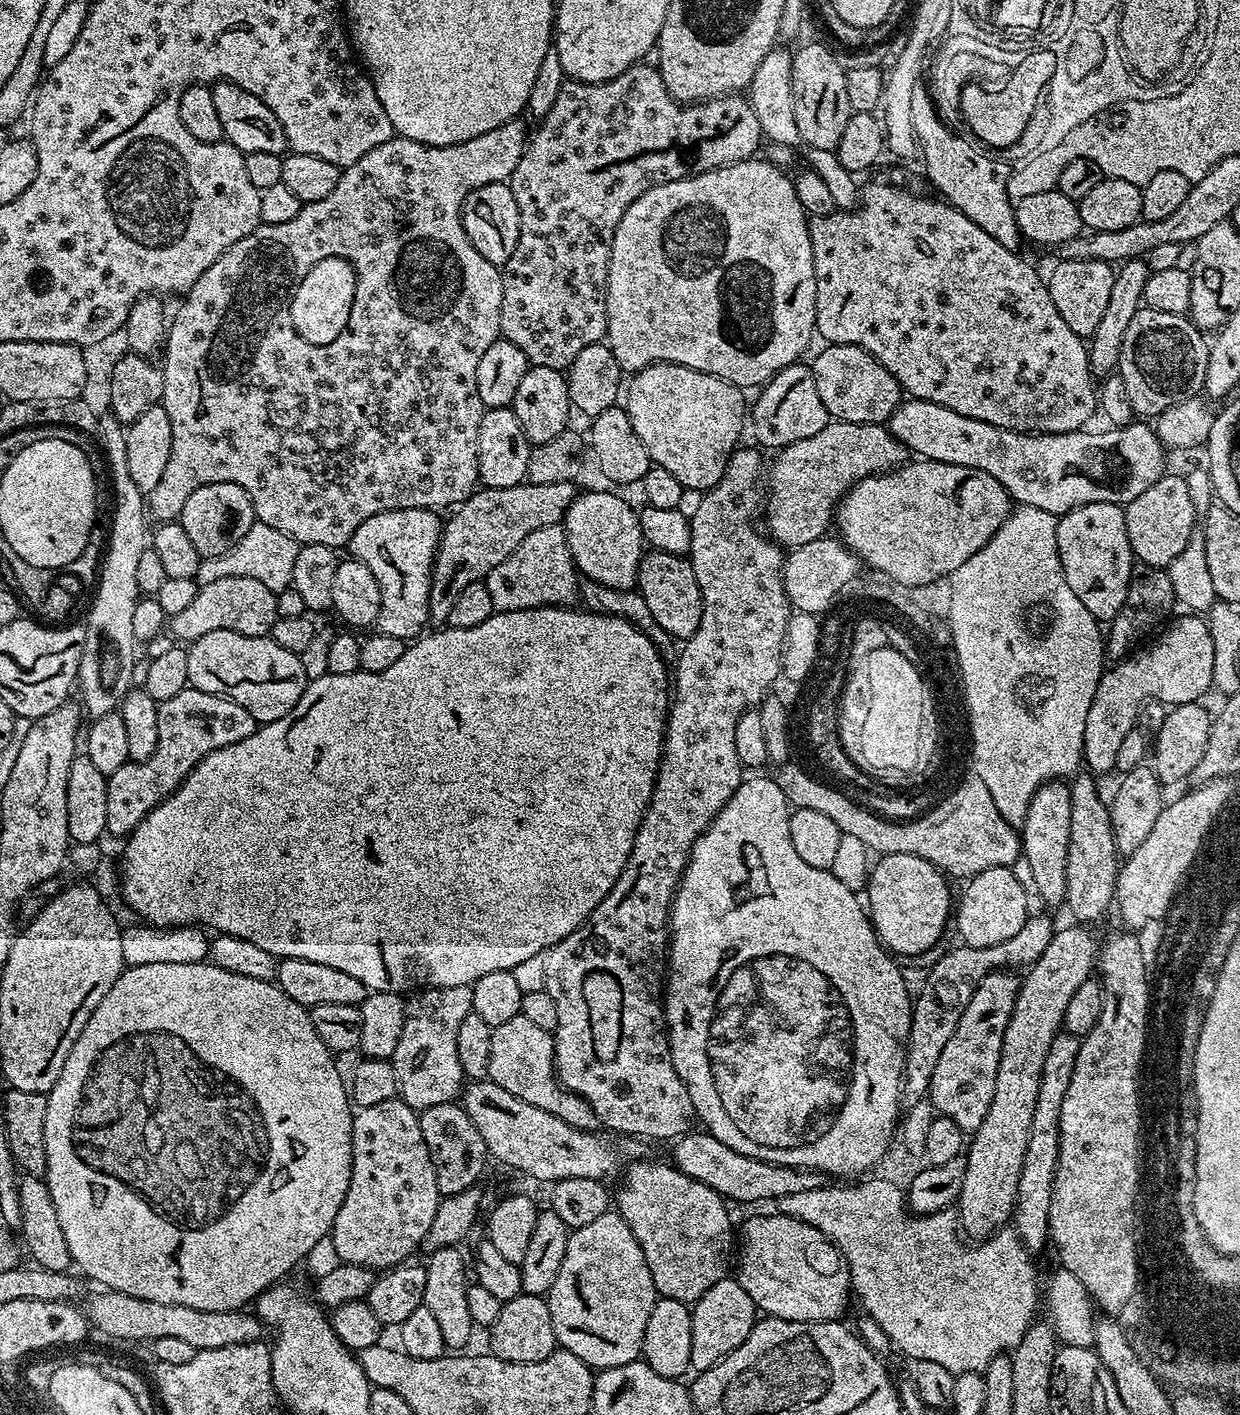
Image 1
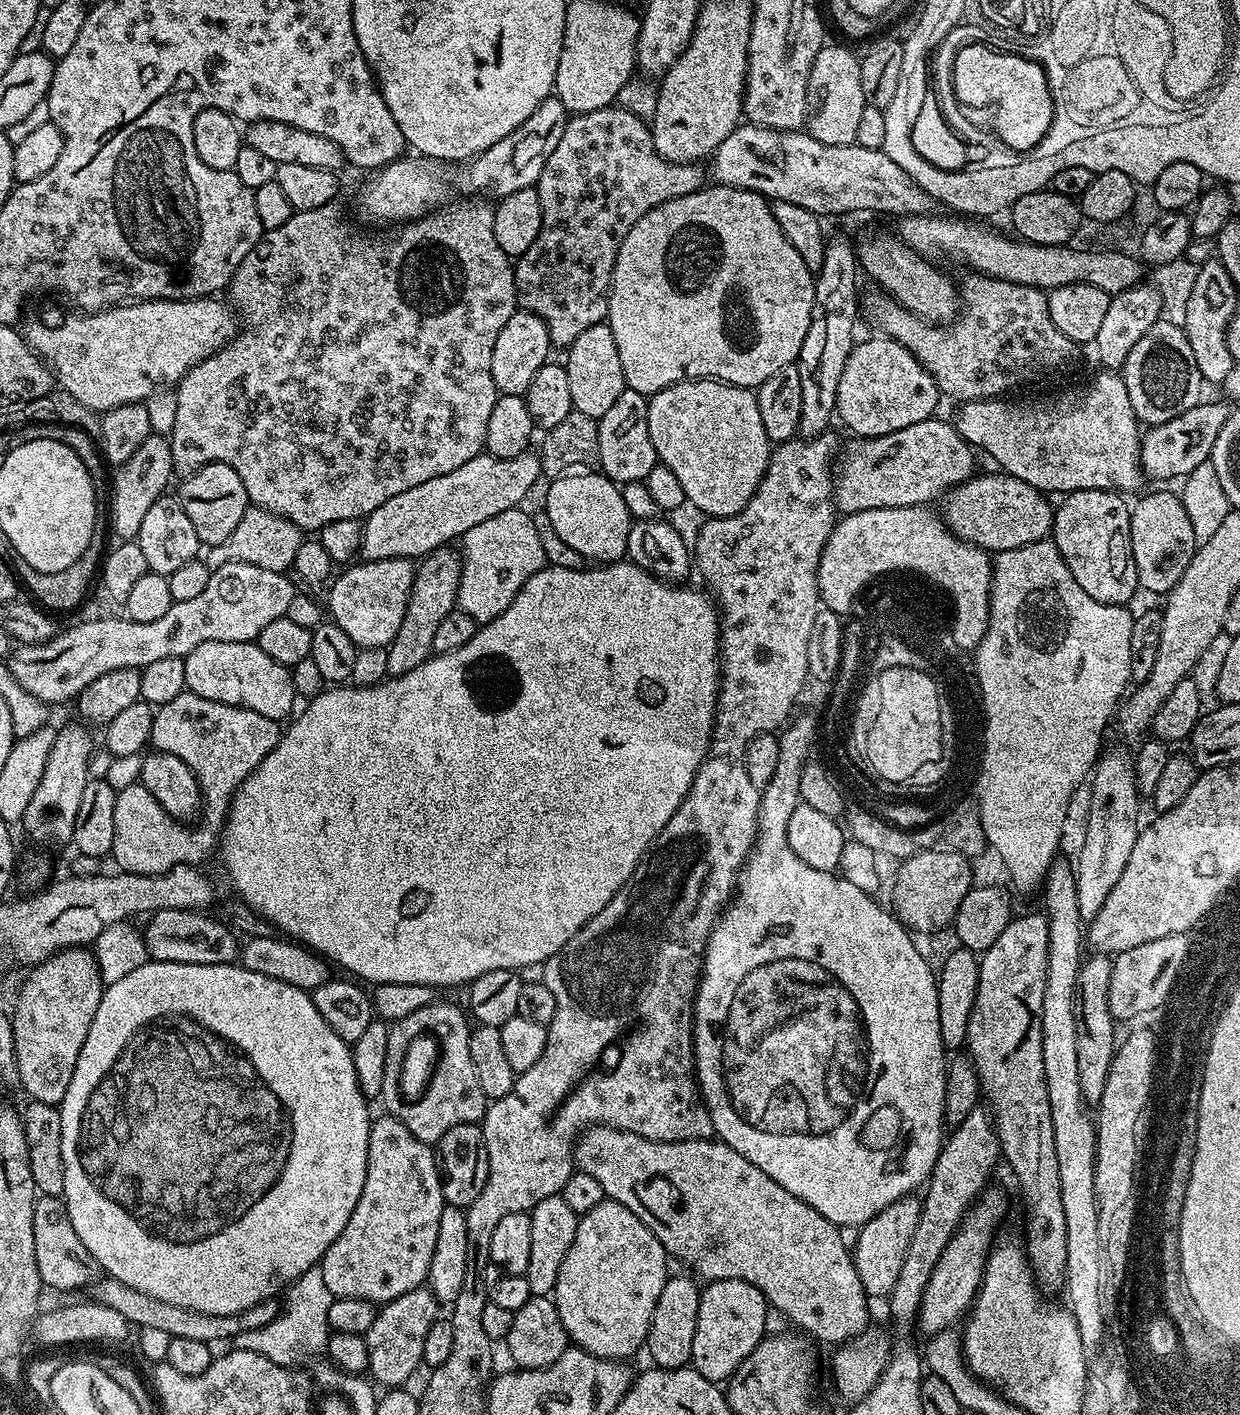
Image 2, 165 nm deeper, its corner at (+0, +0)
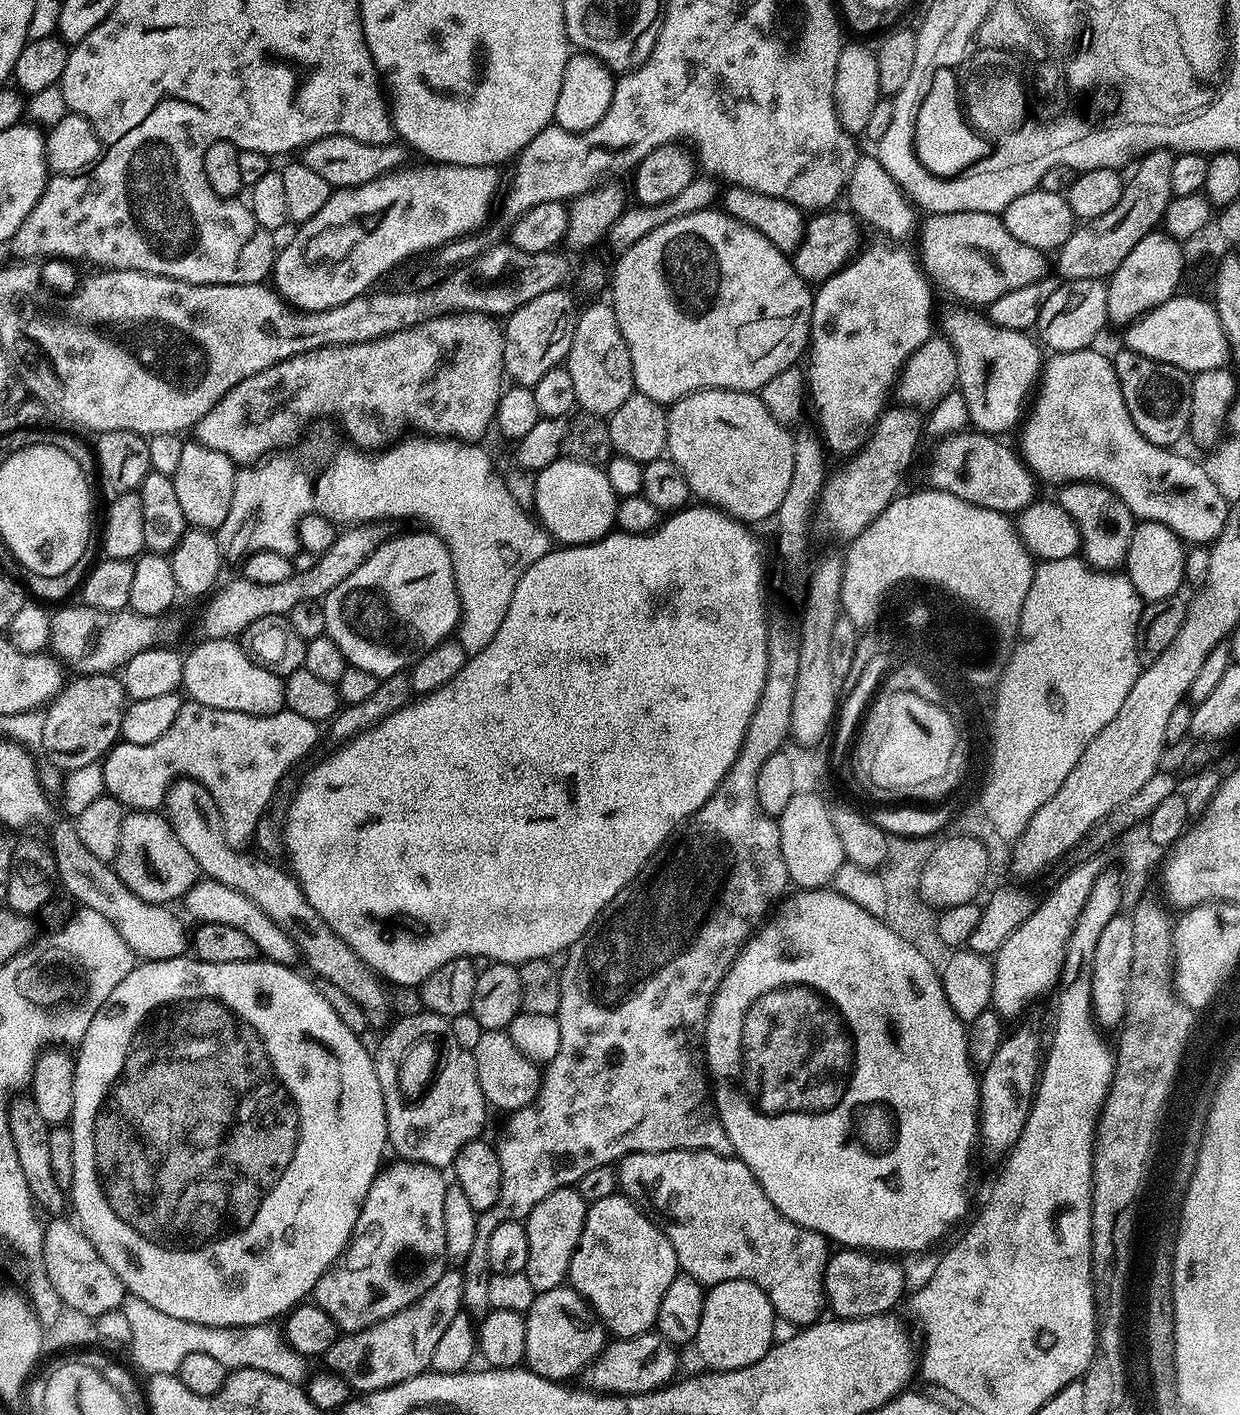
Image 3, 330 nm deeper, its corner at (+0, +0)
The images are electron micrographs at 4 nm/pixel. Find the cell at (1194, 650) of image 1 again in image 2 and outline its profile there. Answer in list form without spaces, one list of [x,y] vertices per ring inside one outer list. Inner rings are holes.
[[[1105,747],[1090,773],[1090,822],[1087,833],[1079,841],[1080,853],[1074,859],[1078,910],[1084,922],[1092,921],[1098,910],[1102,910],[1106,898],[1110,898],[1110,890],[1114,890],[1118,878],[1122,878],[1122,870],[1126,870],[1134,842],[1141,833],[1137,813],[1142,793],[1137,786],[1133,759],[1131,751]]]

